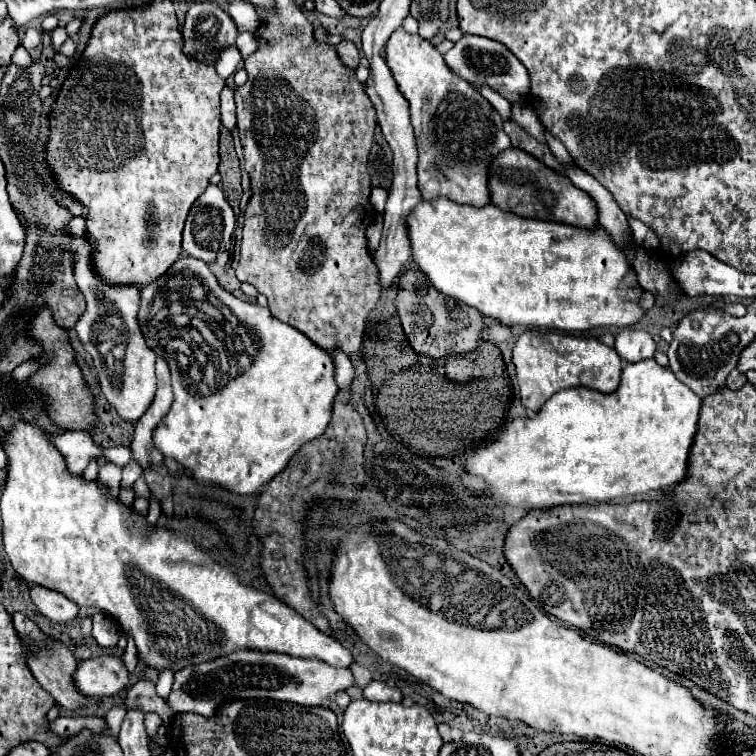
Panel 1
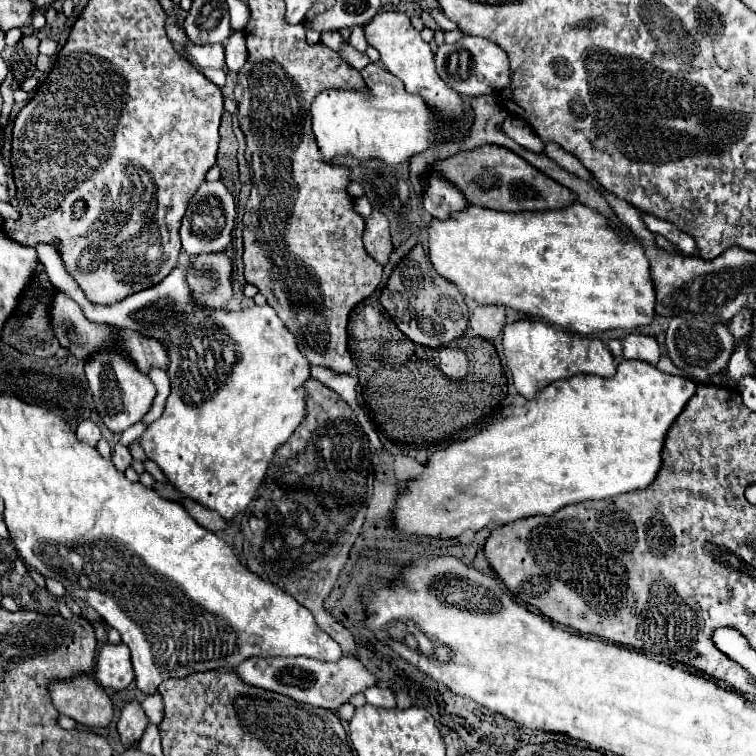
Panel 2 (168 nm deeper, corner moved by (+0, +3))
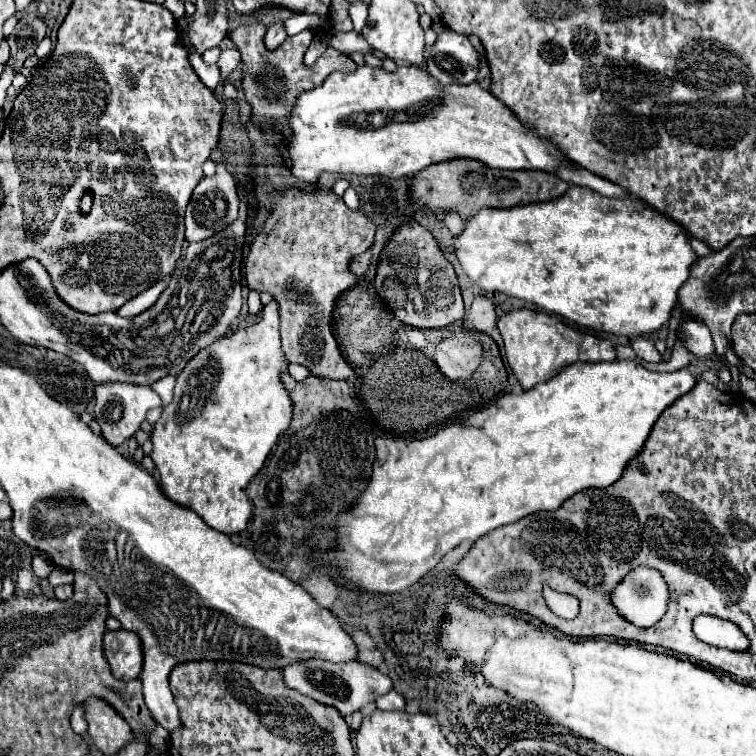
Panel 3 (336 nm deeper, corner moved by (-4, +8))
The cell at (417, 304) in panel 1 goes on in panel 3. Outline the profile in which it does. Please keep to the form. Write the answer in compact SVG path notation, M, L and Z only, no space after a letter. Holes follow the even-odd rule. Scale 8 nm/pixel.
M419 223L401 225L391 243L383 249L375 277L375 289L391 307L395 317L415 329L439 329L463 321L465 317L457 275L437 247L431 231Z

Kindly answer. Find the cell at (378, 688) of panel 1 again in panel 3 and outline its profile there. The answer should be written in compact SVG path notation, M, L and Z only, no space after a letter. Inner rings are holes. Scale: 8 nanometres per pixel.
M389 691L387 695L375 699L375 703L383 711L401 711L405 707L405 701L403 701L403 697L397 691Z

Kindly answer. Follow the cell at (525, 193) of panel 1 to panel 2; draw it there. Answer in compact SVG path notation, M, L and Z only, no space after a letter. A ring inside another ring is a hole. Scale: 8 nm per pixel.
M485 144L481 148L459 152L447 160L441 160L435 166L435 172L447 182L459 186L459 190L463 192L469 204L491 208L491 210L503 210L503 212L555 210L575 202L575 194L571 190L547 178L543 172L535 170L515 152L495 144Z

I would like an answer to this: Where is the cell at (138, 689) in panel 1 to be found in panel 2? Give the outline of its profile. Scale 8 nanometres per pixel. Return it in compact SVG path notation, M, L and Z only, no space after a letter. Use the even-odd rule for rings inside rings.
M137 702L127 704L121 710L121 716L119 716L119 722L117 722L117 732L119 732L123 746L131 748L133 744L137 744L139 738L143 736L145 728L147 728L147 716L141 710L141 706Z

